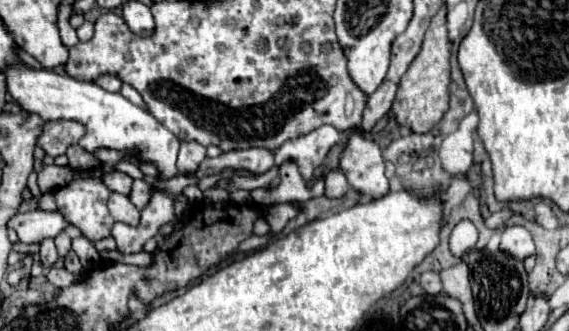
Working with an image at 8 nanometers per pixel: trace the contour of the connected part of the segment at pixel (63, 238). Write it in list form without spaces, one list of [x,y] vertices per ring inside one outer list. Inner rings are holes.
[[[67,225],[57,237],[55,237],[55,245],[57,245],[57,251],[59,251],[59,255],[61,257],[65,257],[67,253],[69,253],[69,249],[71,249],[71,241],[75,239],[75,237],[81,237],[81,231],[75,227],[74,225]]]

